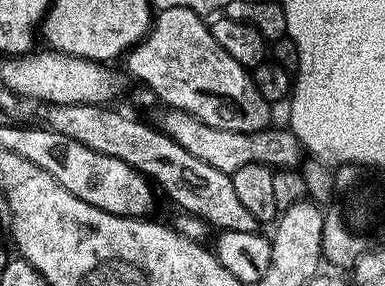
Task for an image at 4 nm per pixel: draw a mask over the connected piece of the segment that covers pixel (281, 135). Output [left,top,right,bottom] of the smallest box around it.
[162,110,302,173]

